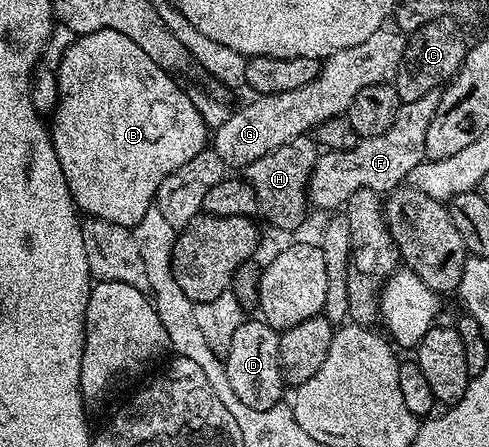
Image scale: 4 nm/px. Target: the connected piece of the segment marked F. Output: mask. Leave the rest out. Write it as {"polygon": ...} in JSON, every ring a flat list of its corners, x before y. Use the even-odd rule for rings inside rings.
{"polygon":[[435,92,423,95,423,99,404,102,395,115,395,123,391,123,383,135,358,140,351,151,322,152,313,168,307,190,312,208,314,205,317,209,337,211,344,206,346,199,360,189,370,189,385,195,398,188,408,178,411,167,426,160,427,127,431,127,431,119,435,119,435,107,439,107,440,98,441,93]]}

